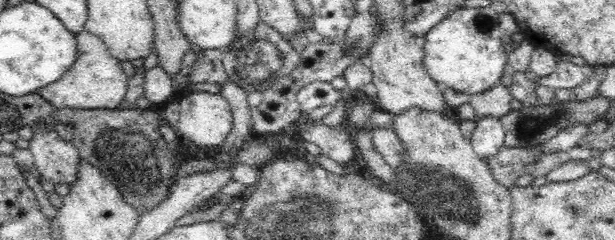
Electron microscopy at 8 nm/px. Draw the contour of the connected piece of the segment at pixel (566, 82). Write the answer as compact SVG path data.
M558 59L556 70L550 76L542 76L538 85L550 86L550 88L575 88L582 85L595 71L597 66L577 65L570 61Z

